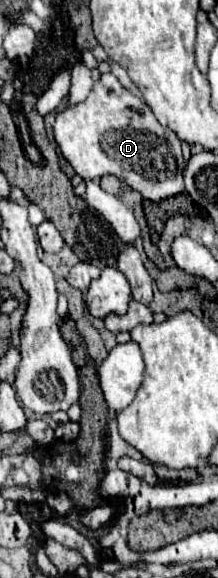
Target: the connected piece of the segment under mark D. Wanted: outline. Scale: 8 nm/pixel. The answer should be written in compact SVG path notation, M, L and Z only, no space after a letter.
M113 73L101 75L85 101L71 105L57 115L53 135L63 157L83 181L115 175L149 201L161 201L185 191L185 163L179 137L163 127L147 103L125 89Z

